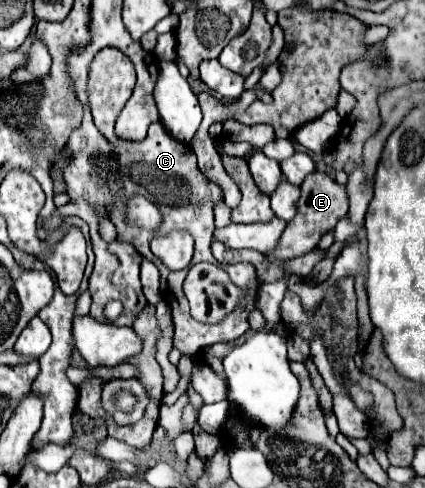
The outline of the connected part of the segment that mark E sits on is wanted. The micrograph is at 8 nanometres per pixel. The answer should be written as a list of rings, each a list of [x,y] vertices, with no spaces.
[[[321,171],[309,173],[301,185],[297,215],[293,221],[287,223],[287,229],[283,231],[281,241],[277,245],[277,251],[269,253],[267,259],[293,259],[293,257],[301,257],[301,255],[317,249],[319,239],[325,233],[329,233],[337,225],[339,219],[343,219],[347,215],[347,209],[349,209],[347,187],[333,181],[327,173],[321,173]]]

